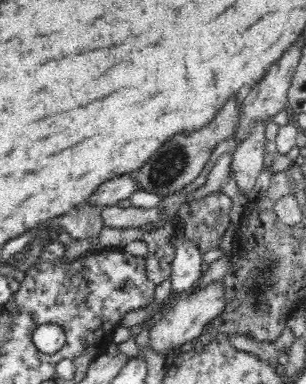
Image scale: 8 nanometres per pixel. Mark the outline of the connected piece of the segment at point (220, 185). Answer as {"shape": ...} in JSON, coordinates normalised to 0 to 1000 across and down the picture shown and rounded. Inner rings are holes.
{"shape":[[[722,401],[703,424],[696,424],[696,435],[680,453],[680,469],[667,477],[667,484],[631,495],[614,508],[614,529],[624,523],[637,523],[637,518],[663,518],[663,513],[676,513],[676,508],[690,508],[690,503],[732,503],[748,513],[761,513],[761,518],[788,518],[788,549],[794,549],[794,539],[801,539],[801,518],[781,508],[781,495],[771,479],[771,471],[761,469],[748,458],[748,448],[755,440],[755,419],[758,401]]]}

